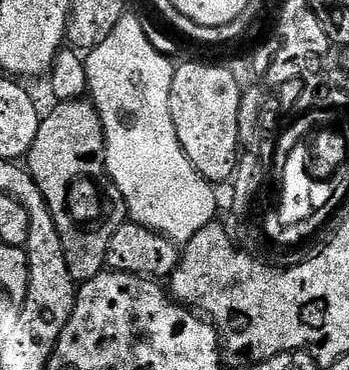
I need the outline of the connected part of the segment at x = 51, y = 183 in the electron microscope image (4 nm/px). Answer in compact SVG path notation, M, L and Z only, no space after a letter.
M84 98L66 100L55 106L57 108L46 112L40 121L34 142L28 150L26 167L54 216L54 226L58 226L58 238L62 238L62 250L66 254L66 266L73 280L83 282L105 271L110 238L114 238L114 230L118 230L118 226L126 223L126 205L104 164L104 127L98 110Z

